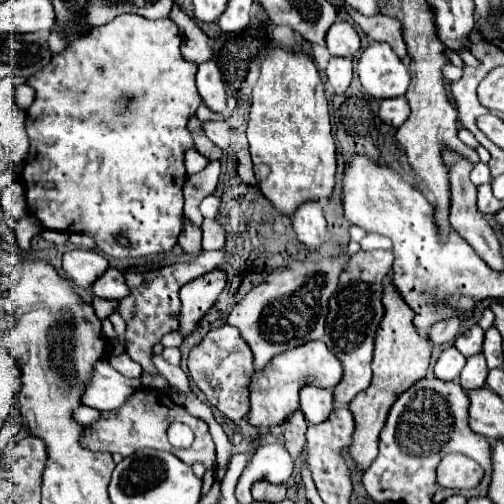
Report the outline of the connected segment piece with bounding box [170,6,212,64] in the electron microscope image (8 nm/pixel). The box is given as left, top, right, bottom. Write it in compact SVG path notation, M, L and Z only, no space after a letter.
M174 6L170 10L170 20L178 24L178 28L184 36L182 56L186 56L186 60L202 64L212 58L212 48L208 44L208 36L200 30L200 26L188 14L184 14L178 6Z

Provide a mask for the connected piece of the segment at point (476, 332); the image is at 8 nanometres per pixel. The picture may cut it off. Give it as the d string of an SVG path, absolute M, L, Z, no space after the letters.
M476 324L476 326L472 326L470 330L466 330L462 336L458 336L454 346L456 346L466 358L470 358L470 356L482 352L482 340L484 340L484 330Z

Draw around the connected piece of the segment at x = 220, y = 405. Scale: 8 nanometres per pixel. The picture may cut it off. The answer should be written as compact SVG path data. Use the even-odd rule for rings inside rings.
M220 326L210 330L206 338L196 344L188 356L188 370L194 384L204 392L206 400L226 414L232 422L238 422L248 412L248 384L254 374L252 350L234 326Z

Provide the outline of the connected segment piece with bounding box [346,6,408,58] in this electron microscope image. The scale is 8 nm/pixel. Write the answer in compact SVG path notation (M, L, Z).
M346 6L346 10L352 16L352 20L366 32L368 38L372 38L376 42L388 42L400 58L408 56L400 20L390 18L390 16L364 16L350 6Z

